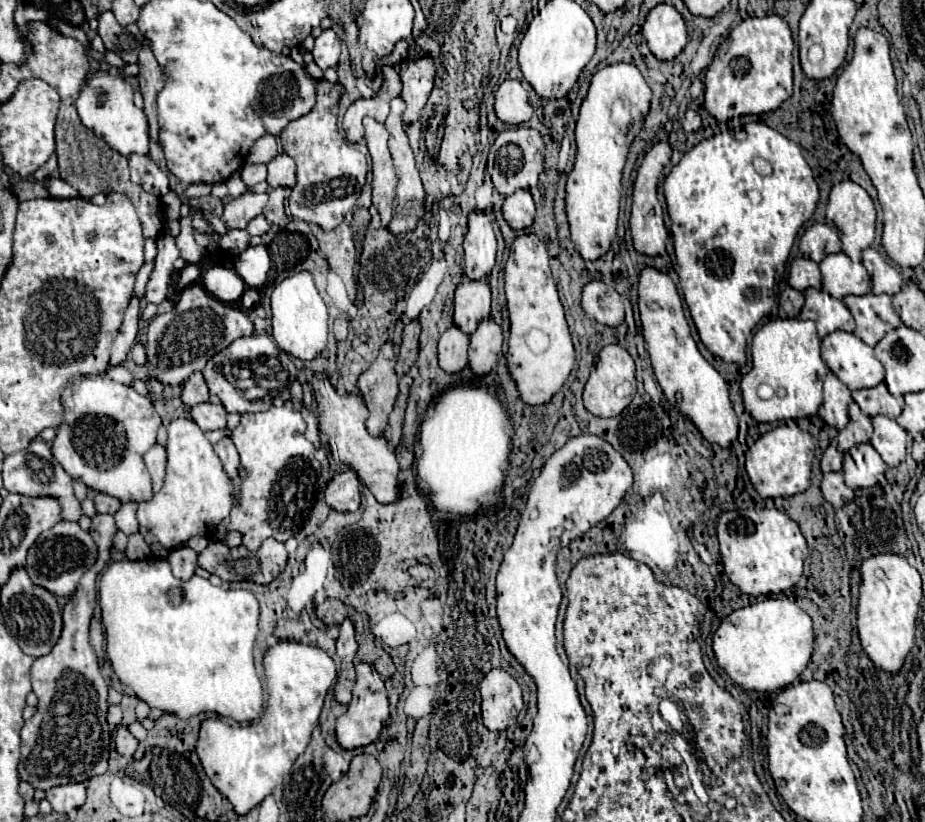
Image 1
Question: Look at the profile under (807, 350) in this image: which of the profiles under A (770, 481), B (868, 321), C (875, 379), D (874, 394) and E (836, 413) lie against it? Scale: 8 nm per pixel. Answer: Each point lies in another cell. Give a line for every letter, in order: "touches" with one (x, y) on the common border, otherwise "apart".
A: touches (788, 419)
B: apart
C: touches (821, 356)
D: apart
E: touches (823, 393)

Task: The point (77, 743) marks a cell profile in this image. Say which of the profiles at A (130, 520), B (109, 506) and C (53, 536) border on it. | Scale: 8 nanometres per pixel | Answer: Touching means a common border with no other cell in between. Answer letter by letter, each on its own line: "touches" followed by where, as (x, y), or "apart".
A: touches (115, 523)
B: touches (106, 513)
C: touches (90, 566)

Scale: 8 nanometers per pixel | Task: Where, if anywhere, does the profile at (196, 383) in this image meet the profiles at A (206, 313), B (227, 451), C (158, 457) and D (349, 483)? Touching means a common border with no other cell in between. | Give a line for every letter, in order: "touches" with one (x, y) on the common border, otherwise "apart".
A: touches (191, 374)
B: apart
C: apart
D: apart

